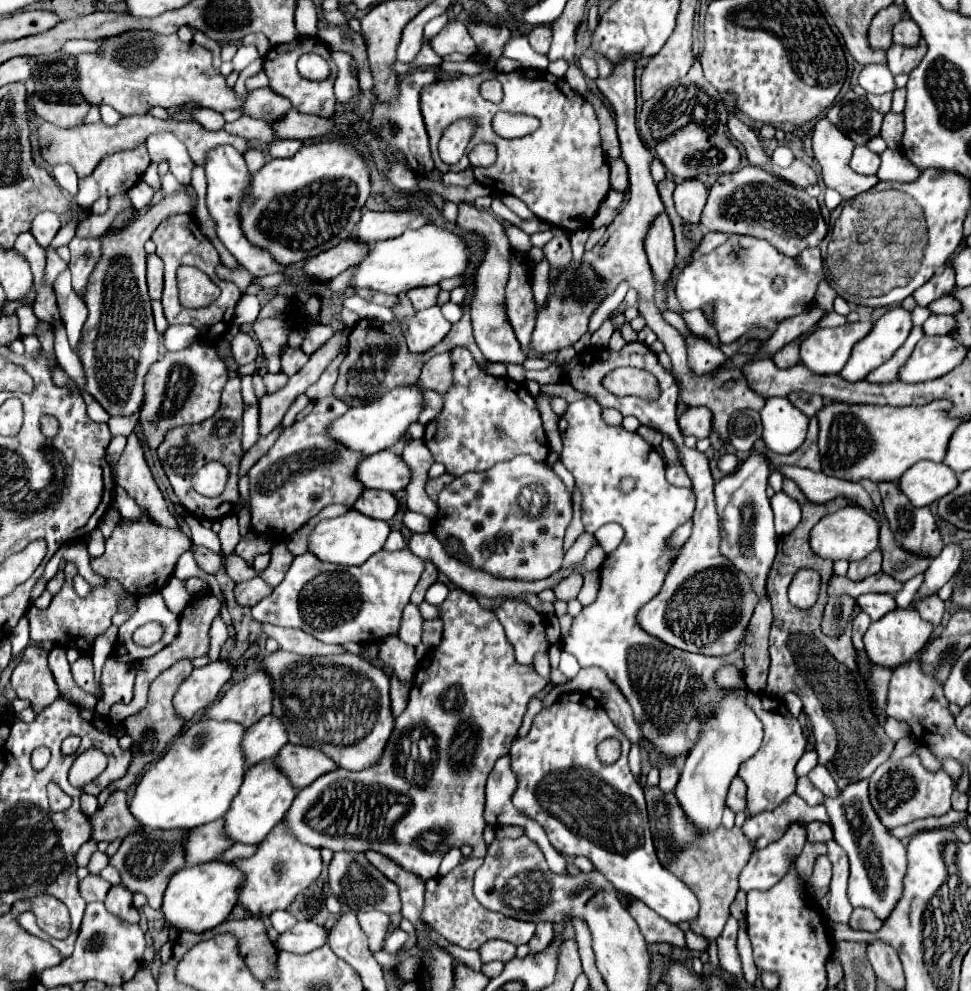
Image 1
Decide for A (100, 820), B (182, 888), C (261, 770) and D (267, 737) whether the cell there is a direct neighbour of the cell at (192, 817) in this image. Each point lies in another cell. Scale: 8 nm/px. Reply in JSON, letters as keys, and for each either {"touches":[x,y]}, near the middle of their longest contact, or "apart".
{"A":{"touches":[132,814]},"B":"apart","C":{"touches":[236,794]},"D":{"touches":[241,749]}}

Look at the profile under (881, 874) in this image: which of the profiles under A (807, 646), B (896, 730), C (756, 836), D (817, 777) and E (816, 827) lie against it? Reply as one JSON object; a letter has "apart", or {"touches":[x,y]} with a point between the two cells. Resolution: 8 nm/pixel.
{"A":{"touches":[854,783]},"B":"apart","C":{"touches":[827,813]},"D":{"touches":[834,797]},"E":{"touches":[832,831]}}

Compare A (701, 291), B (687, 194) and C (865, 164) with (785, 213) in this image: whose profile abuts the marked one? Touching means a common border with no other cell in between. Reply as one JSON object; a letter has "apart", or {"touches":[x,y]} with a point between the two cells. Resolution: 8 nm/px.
{"A":{"touches":[774,245]},"B":{"touches":[703,207]},"C":"apart"}

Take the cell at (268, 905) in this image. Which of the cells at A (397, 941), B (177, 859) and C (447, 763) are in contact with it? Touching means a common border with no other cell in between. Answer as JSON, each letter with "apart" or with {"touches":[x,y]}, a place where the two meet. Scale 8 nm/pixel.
{"A":"apart","B":"apart","C":{"touches":[297,837]}}

